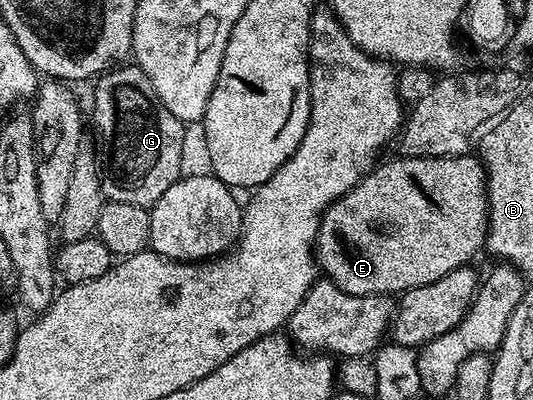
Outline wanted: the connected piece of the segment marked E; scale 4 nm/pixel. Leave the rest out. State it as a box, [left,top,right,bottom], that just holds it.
[315,154,489,297]

